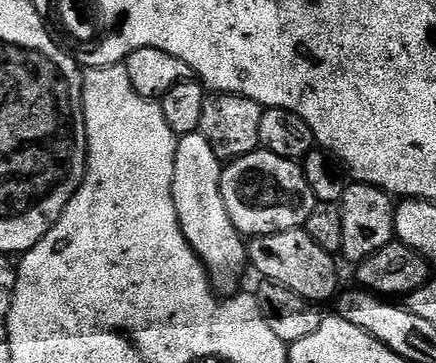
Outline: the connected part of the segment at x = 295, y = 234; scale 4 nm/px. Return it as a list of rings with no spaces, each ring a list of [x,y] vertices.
[[[305,227],[284,230],[267,236],[255,236],[248,244],[248,264],[262,275],[263,281],[279,284],[311,302],[333,301],[339,295],[338,268],[328,250],[316,246]]]

